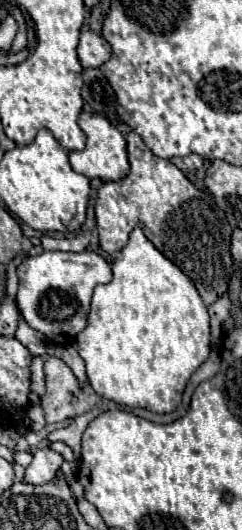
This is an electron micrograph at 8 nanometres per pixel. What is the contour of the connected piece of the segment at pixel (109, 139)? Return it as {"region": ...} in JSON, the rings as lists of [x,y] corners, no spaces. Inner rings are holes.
{"region":[[[82,111],[78,117],[80,129],[86,133],[86,147],[82,151],[70,151],[70,165],[76,173],[86,175],[88,179],[102,179],[102,181],[118,181],[128,175],[128,155],[126,155],[126,139],[120,135],[120,131],[110,125],[110,121],[98,113],[86,113]]]}

